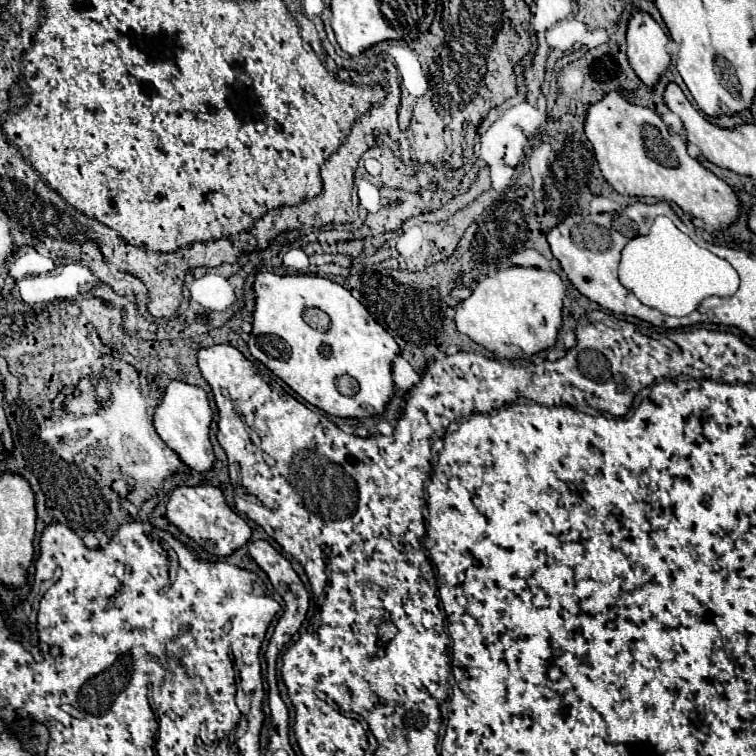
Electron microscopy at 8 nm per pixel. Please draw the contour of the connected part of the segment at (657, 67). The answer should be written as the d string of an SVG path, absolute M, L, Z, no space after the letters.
M636 13L628 23L626 39L628 63L632 71L648 89L654 89L670 65L666 33L650 15Z

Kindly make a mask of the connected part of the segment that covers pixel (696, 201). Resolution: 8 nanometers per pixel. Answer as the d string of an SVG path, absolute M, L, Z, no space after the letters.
M612 91L588 109L586 137L594 145L602 177L620 195L656 197L676 203L686 215L704 221L704 227L712 233L726 229L738 219L742 203L732 187L692 159L686 143L678 135L670 135L652 109L632 105L618 91Z

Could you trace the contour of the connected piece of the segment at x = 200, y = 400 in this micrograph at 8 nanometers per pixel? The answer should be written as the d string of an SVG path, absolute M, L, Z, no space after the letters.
M172 381L166 387L162 405L156 407L154 413L154 427L162 441L186 463L190 469L204 473L214 463L214 449L210 443L210 423L212 423L212 409L208 403L206 391L200 387L188 385L184 381Z

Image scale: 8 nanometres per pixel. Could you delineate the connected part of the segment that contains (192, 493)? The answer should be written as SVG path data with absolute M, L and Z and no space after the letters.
M212 485L176 487L174 493L170 495L168 505L166 505L166 517L186 537L190 537L194 543L198 543L208 553L218 555L218 557L230 555L232 551L242 547L252 535L248 523L228 507L222 491L218 487L212 487Z

